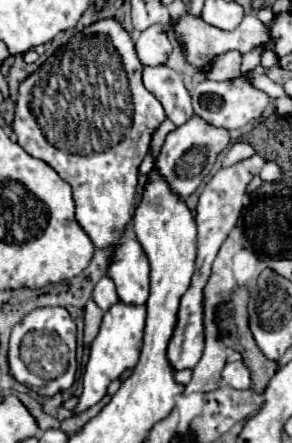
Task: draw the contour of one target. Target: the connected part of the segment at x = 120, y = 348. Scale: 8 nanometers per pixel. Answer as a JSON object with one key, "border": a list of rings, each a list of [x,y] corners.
{"border":[[[118,302],[116,306],[112,306],[106,312],[100,334],[96,336],[96,340],[90,346],[90,360],[88,360],[86,372],[84,372],[84,390],[78,398],[78,404],[72,410],[72,416],[78,416],[84,410],[92,408],[96,402],[100,402],[102,396],[106,394],[108,384],[138,364],[140,350],[144,344],[142,342],[144,326],[140,326],[140,320],[144,320],[144,318],[146,318],[146,306],[128,306],[122,302]]]}

